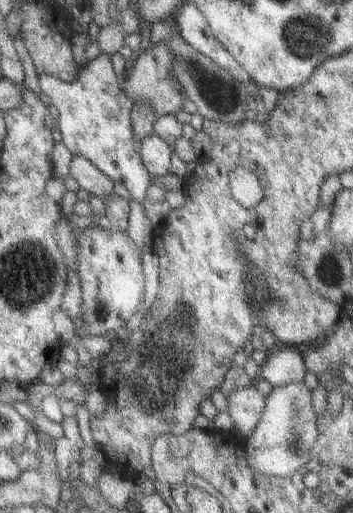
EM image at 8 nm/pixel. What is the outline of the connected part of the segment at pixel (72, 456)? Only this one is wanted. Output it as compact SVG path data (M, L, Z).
M61 399L60 404L63 418L61 425L63 427L63 437L53 439L55 450L55 460L59 466L59 476L64 479L69 476L69 465L81 459L79 450L83 448L83 436L79 435L79 427L76 420L77 405L71 400Z

